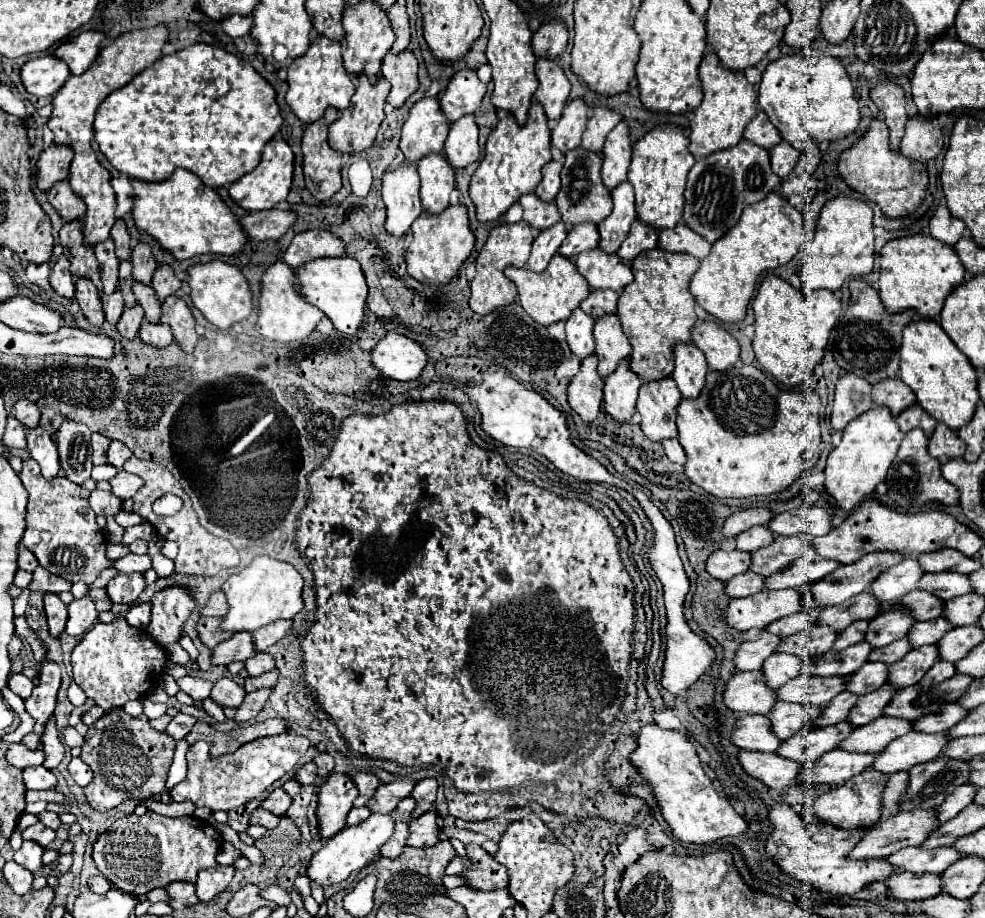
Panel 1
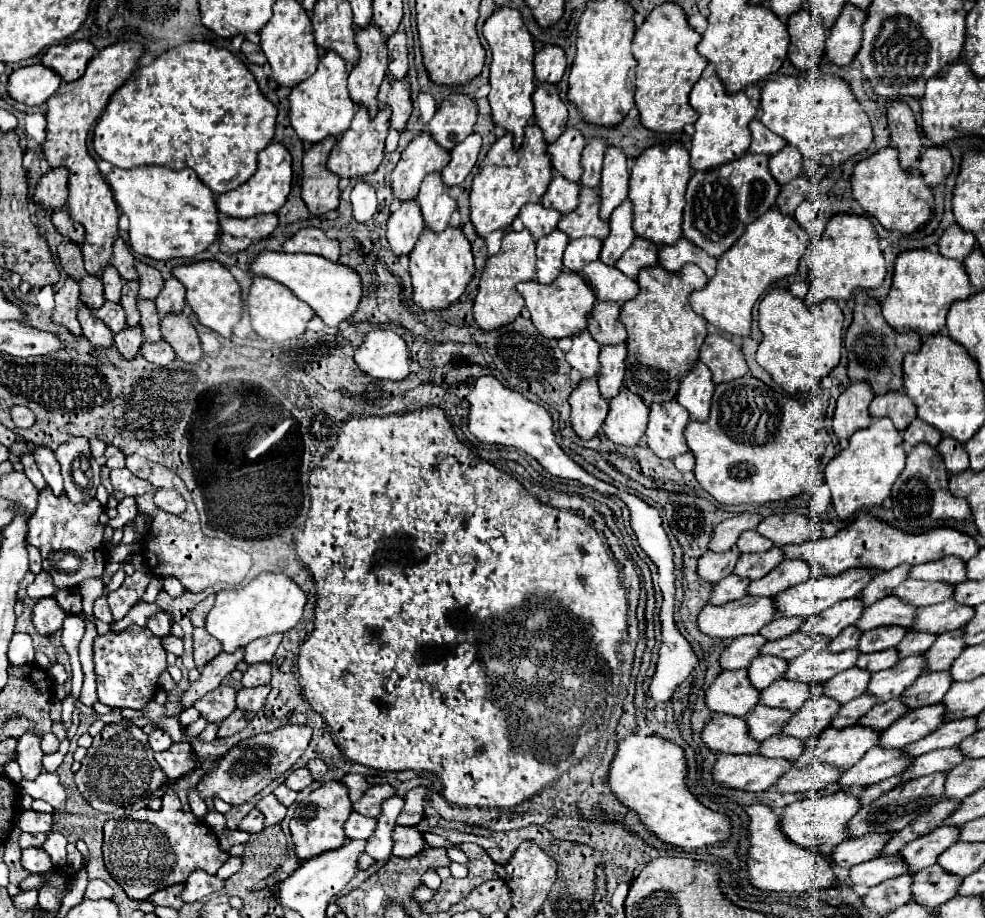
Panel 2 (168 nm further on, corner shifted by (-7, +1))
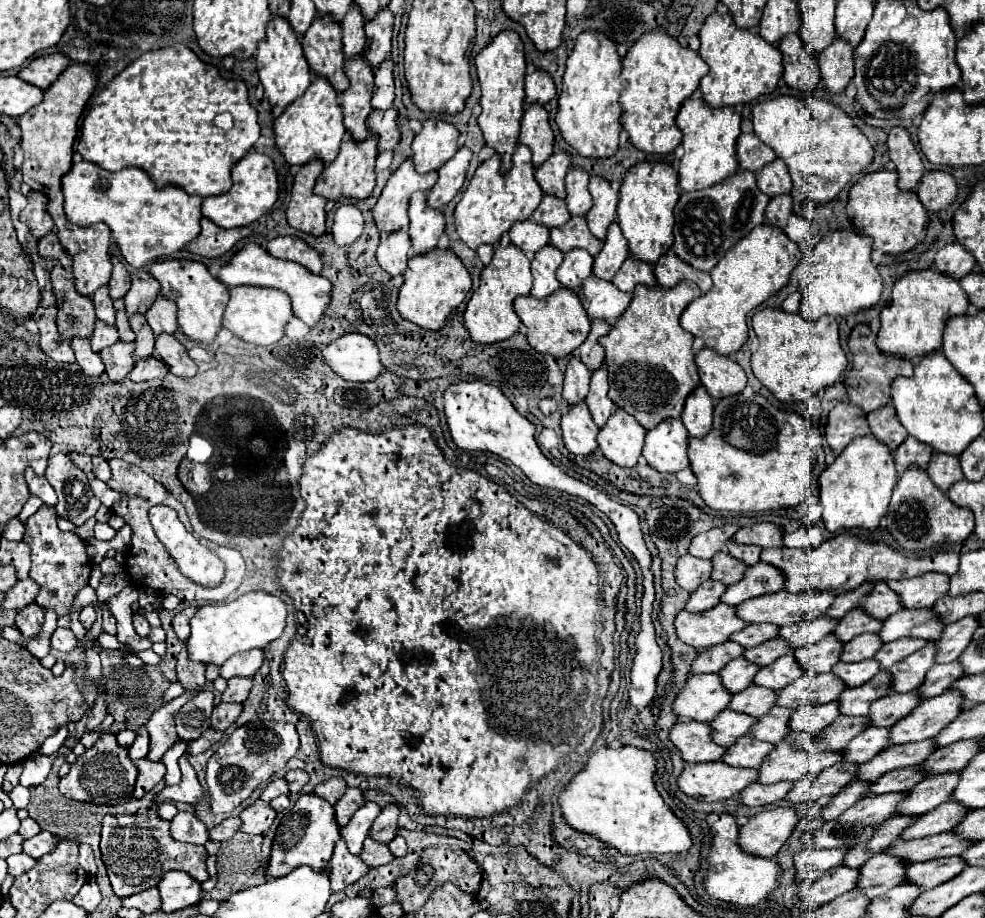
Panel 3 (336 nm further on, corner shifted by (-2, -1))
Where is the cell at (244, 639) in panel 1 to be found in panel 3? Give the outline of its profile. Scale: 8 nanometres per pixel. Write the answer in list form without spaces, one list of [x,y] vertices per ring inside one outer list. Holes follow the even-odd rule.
[[[181,694],[179,698],[171,700],[169,704],[163,704],[159,706],[151,720],[147,722],[147,732],[149,732],[149,754],[147,754],[147,760],[161,760],[163,754],[167,752],[167,748],[173,748],[175,746],[175,740],[177,740],[177,732],[175,732],[175,722],[173,722],[173,714],[179,712],[179,706],[185,704],[187,700],[191,700],[193,694],[185,696]]]

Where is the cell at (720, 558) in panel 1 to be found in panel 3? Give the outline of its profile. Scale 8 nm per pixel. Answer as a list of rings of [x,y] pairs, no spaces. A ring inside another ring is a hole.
[[[685,554],[675,564],[675,582],[683,590],[693,592],[701,582],[709,578],[711,568],[713,568],[711,560],[701,560],[701,558],[693,558],[691,554]]]

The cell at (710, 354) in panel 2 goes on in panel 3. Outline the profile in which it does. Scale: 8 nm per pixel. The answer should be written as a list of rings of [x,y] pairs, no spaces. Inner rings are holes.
[[[703,348],[695,356],[695,364],[699,370],[701,384],[715,400],[741,394],[743,388],[747,386],[747,376],[743,368],[731,358],[711,352],[709,348]]]

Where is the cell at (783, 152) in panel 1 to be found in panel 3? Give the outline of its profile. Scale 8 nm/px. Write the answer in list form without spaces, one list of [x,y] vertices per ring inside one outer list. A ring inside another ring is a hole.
[[[779,158],[761,168],[761,172],[755,172],[755,180],[759,190],[771,198],[779,194],[791,194],[793,188],[787,166]]]

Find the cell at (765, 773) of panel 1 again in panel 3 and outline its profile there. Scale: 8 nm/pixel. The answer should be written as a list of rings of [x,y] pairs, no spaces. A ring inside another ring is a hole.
[[[725,762],[687,764],[677,778],[677,786],[691,798],[717,802],[737,796],[747,784],[755,782],[757,770],[733,768]]]

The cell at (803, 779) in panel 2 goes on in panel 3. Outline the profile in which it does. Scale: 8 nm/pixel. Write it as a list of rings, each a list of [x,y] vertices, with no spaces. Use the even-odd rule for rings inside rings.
[[[777,782],[777,784],[749,784],[741,794],[739,802],[745,806],[765,806],[777,800],[783,800],[785,794],[791,790],[791,782]]]

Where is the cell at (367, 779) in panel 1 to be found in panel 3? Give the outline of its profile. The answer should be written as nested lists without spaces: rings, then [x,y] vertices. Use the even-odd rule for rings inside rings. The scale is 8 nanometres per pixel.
[[[331,778],[331,780],[325,780],[325,782],[317,784],[313,794],[317,794],[323,800],[327,800],[329,804],[335,804],[343,796],[345,788],[347,788],[347,782],[343,778]]]

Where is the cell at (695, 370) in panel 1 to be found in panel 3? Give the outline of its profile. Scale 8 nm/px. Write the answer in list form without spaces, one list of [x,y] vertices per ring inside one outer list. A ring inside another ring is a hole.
[[[703,386],[695,388],[685,402],[681,422],[691,438],[703,438],[713,424],[713,400]]]

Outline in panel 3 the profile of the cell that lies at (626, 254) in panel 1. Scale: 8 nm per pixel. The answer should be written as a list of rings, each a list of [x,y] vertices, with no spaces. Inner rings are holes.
[[[627,258],[619,272],[613,278],[613,284],[621,292],[633,292],[635,286],[655,286],[655,276],[653,276],[653,266],[651,264],[641,264],[639,260]]]

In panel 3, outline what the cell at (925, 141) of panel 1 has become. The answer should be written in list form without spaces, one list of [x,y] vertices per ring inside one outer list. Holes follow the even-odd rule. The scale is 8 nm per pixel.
[[[925,172],[917,196],[929,214],[939,214],[957,198],[955,178],[949,172]]]

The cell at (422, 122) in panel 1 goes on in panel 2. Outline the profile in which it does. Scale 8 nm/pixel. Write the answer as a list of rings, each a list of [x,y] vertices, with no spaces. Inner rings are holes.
[[[420,132],[402,152],[394,172],[392,188],[400,200],[416,198],[420,182],[430,172],[440,172],[450,162],[450,152],[432,142],[432,134]]]

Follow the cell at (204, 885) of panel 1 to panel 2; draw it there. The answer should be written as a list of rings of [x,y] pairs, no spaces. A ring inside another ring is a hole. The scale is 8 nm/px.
[[[196,870],[188,876],[188,882],[184,882],[182,900],[184,902],[198,902],[210,894],[216,894],[224,888],[224,880],[212,874],[204,874],[204,870]]]

